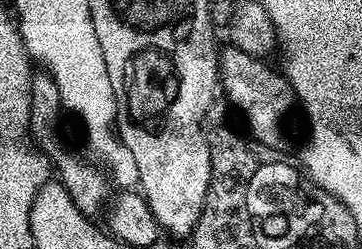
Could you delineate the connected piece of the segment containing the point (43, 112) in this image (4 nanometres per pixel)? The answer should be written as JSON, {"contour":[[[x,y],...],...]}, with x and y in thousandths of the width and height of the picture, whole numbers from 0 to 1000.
{"contour":[[[105,285],[91,305],[88,446],[83,450],[83,530],[91,578],[138,635],[157,723],[182,755],[188,783],[199,783],[199,815],[210,815],[210,831],[221,831],[221,847],[232,859],[262,863],[260,855],[271,851],[279,859],[298,807],[293,711],[279,695],[285,683],[268,659],[260,659],[262,667],[246,663],[221,618],[202,614],[171,570],[171,550],[160,538],[160,498],[171,486],[171,454],[177,458],[177,426],[166,398],[166,349],[155,349],[155,333],[135,289]]]}

